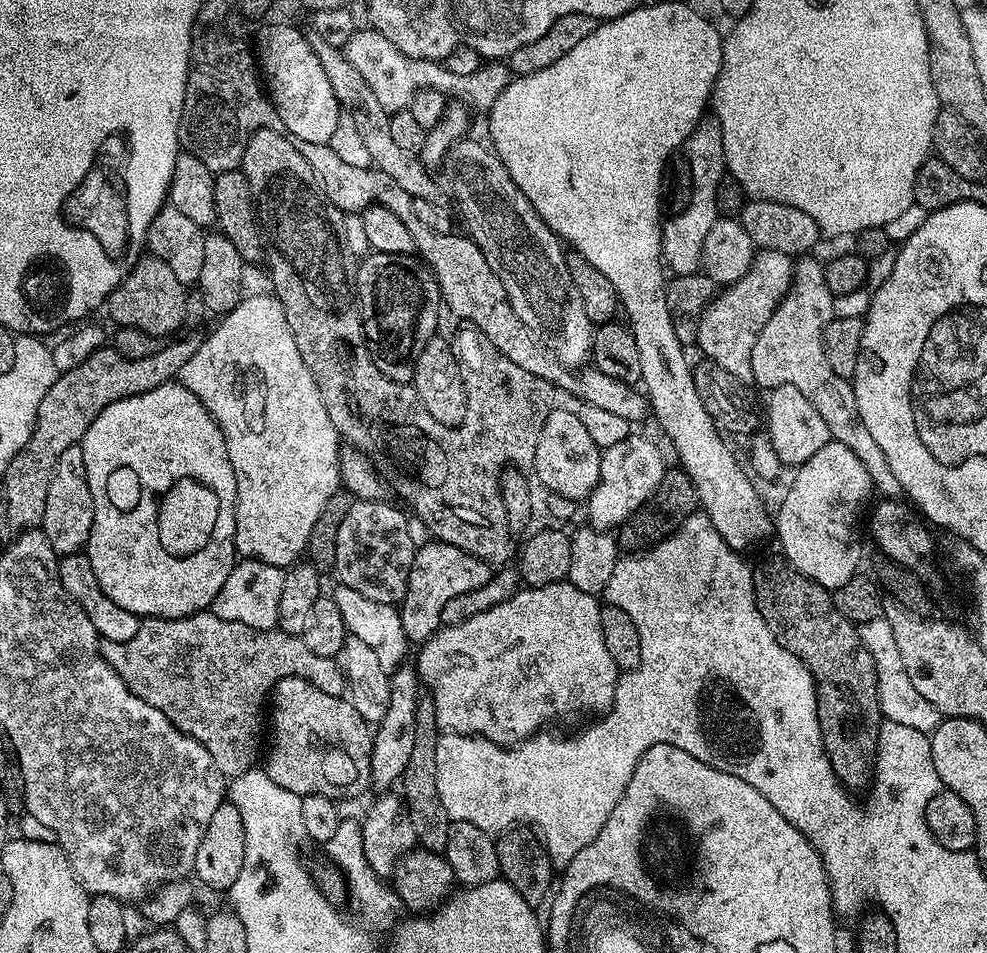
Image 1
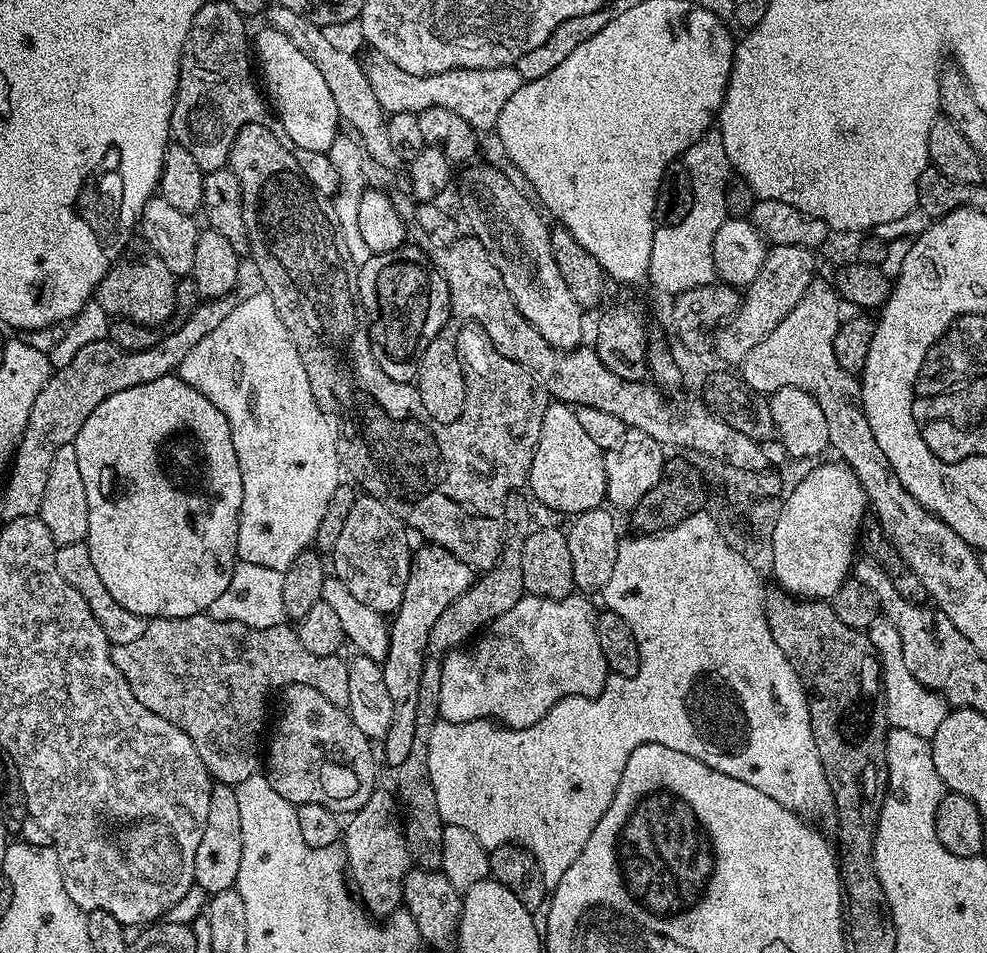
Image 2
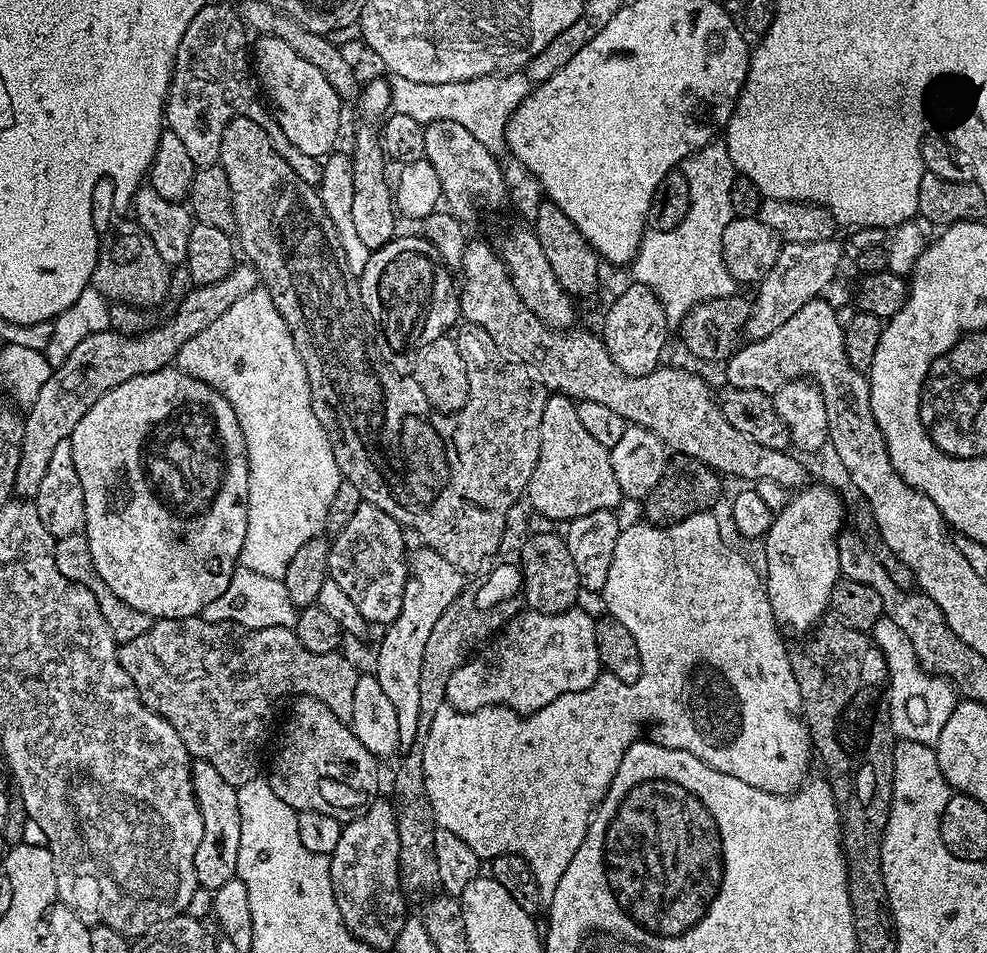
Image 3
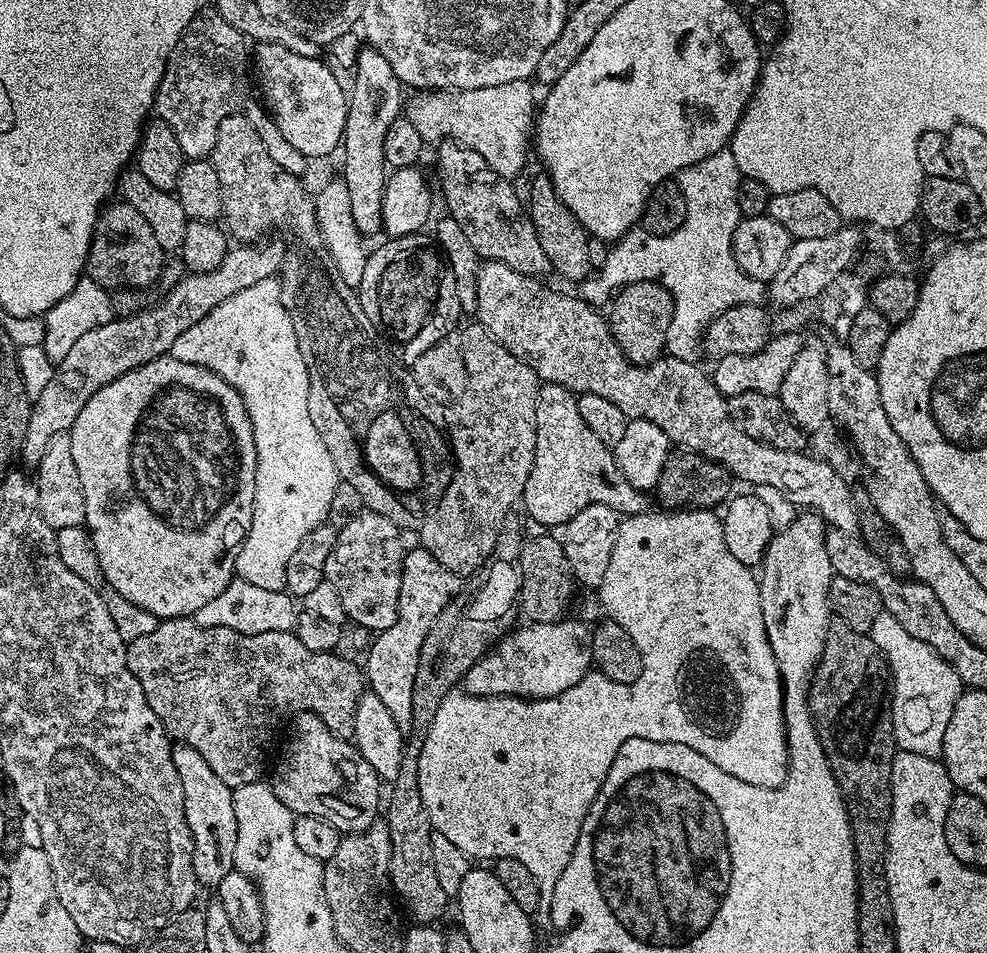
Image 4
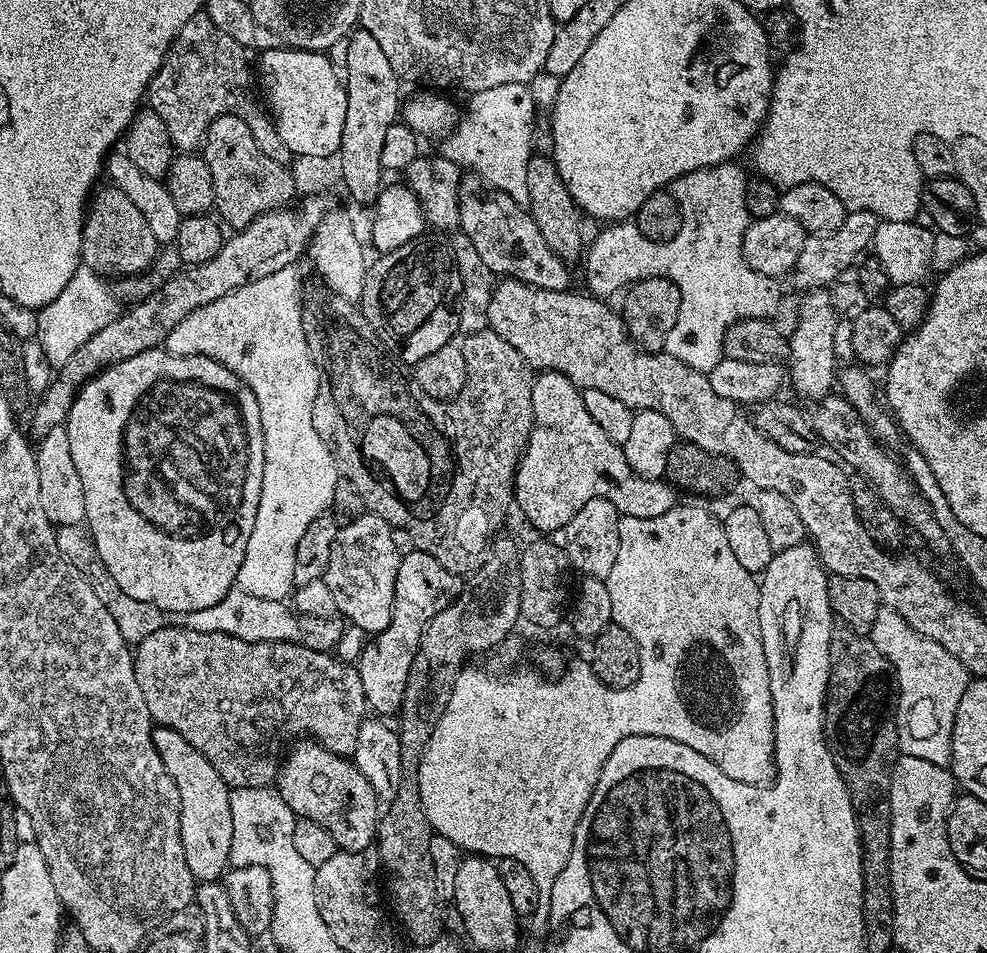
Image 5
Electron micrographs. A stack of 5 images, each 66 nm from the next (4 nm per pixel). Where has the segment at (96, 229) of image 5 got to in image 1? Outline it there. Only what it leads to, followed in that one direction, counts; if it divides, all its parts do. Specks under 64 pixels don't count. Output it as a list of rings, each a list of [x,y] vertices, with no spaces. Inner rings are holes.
[[[144,254],[141,255],[140,259],[136,261],[132,271],[124,277],[124,283],[119,284],[118,287],[108,295],[106,301],[106,313],[108,312],[109,318],[113,320],[113,325],[119,326],[121,328],[137,328],[138,330],[146,330],[146,334],[154,334],[155,336],[163,336],[168,338],[173,334],[176,334],[171,334],[171,332],[176,332],[179,330],[180,323],[183,322],[184,315],[186,315],[188,312],[188,300],[186,297],[184,297],[184,292],[186,292],[186,285],[184,285],[182,282],[178,282],[178,278],[174,278],[174,273],[171,272],[170,266],[166,266],[166,262],[162,262],[158,259],[158,257],[151,254]]]

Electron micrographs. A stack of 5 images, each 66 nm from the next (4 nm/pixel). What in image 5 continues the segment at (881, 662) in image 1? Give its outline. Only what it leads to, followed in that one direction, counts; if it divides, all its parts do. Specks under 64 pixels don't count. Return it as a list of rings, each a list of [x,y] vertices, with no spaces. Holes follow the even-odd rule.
[[[881,607],[870,639],[884,657],[892,663],[894,684],[898,689],[896,697],[896,729],[898,730],[899,751],[912,758],[926,758],[945,766],[952,763],[952,731],[954,714],[958,714],[958,702],[970,683],[970,674],[938,642],[930,642],[918,630],[914,630],[894,611]]]

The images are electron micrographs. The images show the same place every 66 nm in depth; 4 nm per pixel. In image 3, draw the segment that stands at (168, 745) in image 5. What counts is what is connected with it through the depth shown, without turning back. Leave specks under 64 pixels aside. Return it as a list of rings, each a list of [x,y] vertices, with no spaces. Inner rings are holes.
[[[193,759],[192,762],[192,785],[198,802],[198,810],[202,814],[202,842],[198,842],[198,854],[194,854],[194,874],[197,885],[201,889],[215,890],[218,886],[226,886],[236,876],[238,866],[238,846],[242,842],[242,818],[238,814],[238,794],[236,788],[210,762]]]

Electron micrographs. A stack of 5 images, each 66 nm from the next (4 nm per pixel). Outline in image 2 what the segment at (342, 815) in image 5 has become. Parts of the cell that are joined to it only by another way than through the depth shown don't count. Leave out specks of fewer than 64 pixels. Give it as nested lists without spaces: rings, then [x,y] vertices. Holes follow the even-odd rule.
[[[291,684],[288,688],[283,689],[282,696],[284,696],[284,705],[280,708],[280,721],[276,724],[276,733],[273,734],[272,741],[269,744],[267,741],[266,744],[266,775],[270,786],[274,786],[274,790],[278,790],[278,794],[282,794],[282,798],[286,798],[291,804],[318,802],[318,806],[326,806],[337,814],[351,814],[357,812],[362,806],[366,806],[370,794],[375,792],[378,787],[378,781],[376,781],[376,760],[378,764],[378,756],[377,753],[376,756],[372,753],[373,741],[369,740],[366,734],[362,734],[362,730],[358,730],[358,726],[354,726],[352,716],[347,708],[340,708],[334,702],[330,702],[330,698],[326,698],[326,694],[314,690],[314,686]]]

